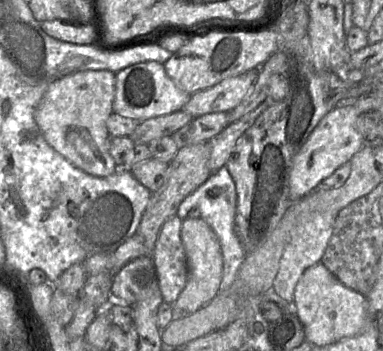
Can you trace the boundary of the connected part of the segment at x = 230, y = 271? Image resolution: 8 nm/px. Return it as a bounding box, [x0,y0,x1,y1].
[176,166,246,292]

